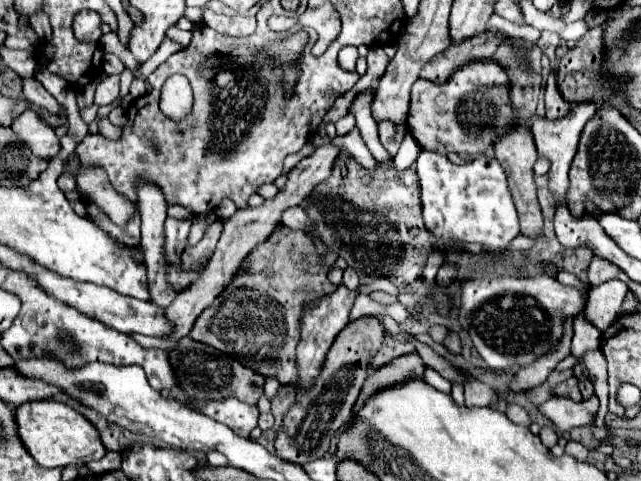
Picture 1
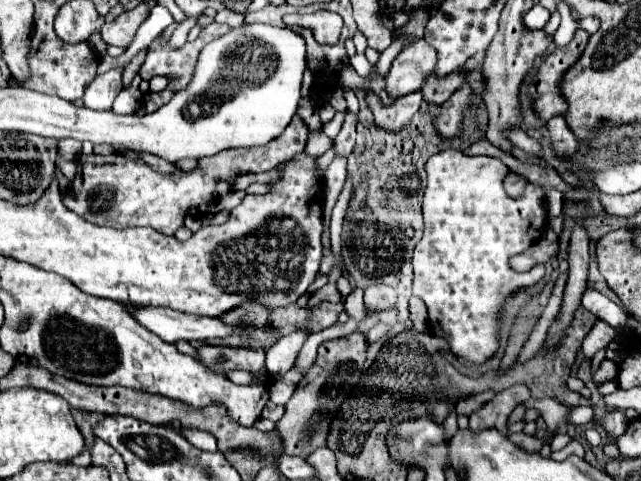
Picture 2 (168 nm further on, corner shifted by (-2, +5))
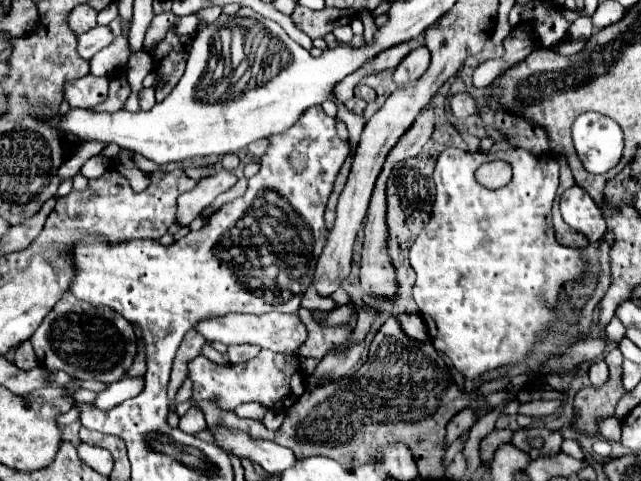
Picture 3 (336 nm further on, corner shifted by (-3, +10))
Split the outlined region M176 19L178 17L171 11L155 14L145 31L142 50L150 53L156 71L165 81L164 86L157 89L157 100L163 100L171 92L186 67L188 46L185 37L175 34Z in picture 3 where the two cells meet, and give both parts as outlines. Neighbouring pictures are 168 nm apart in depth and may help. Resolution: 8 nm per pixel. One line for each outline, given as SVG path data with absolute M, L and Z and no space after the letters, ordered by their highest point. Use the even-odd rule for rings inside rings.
M171 11L155 14L145 31L142 50L150 53L151 49L154 49L158 42L162 42L162 38L169 32L170 27L174 27L176 19L178 17Z
M170 27L162 42L158 42L156 47L151 49L150 55L156 65L156 71L165 81L164 86L157 89L157 100L163 100L184 74L188 57L185 37L175 34L174 27Z

